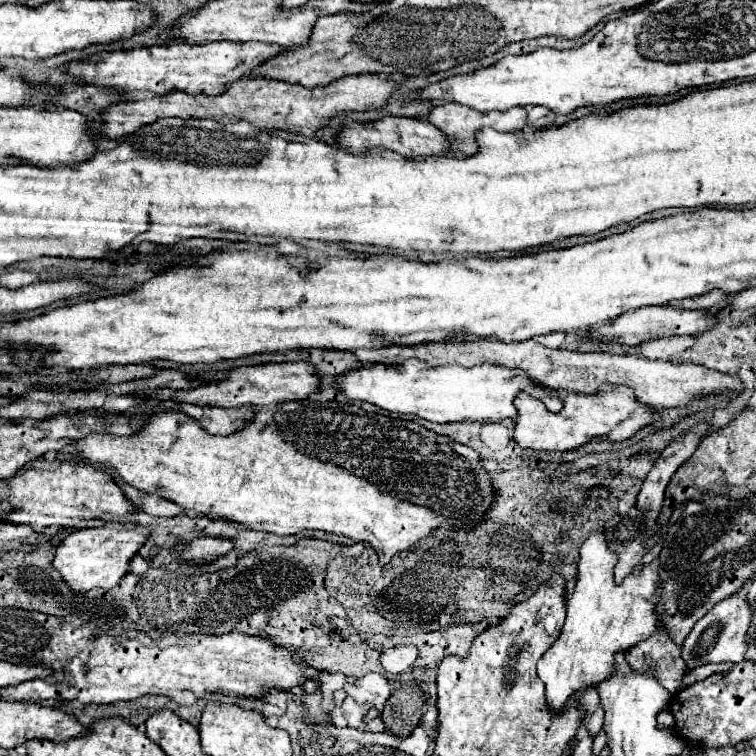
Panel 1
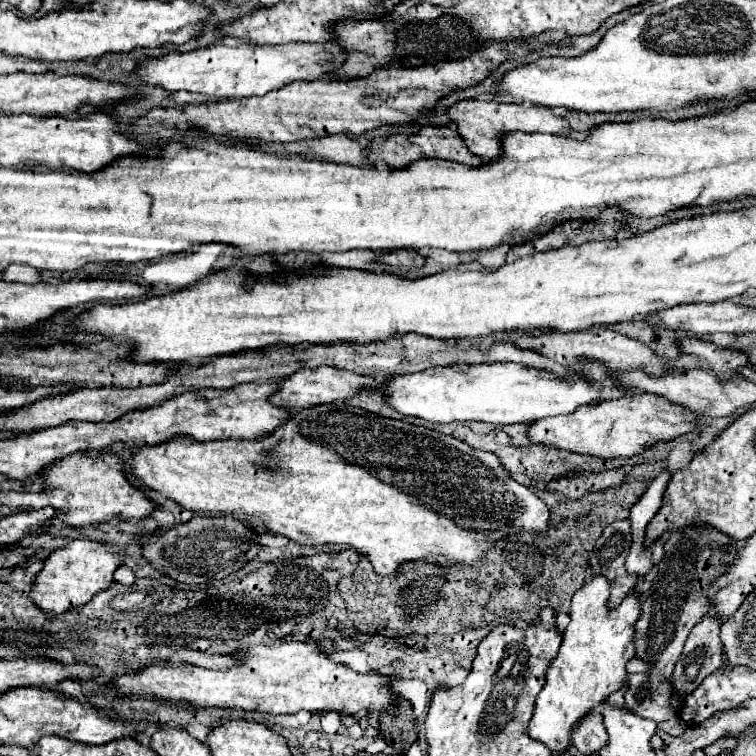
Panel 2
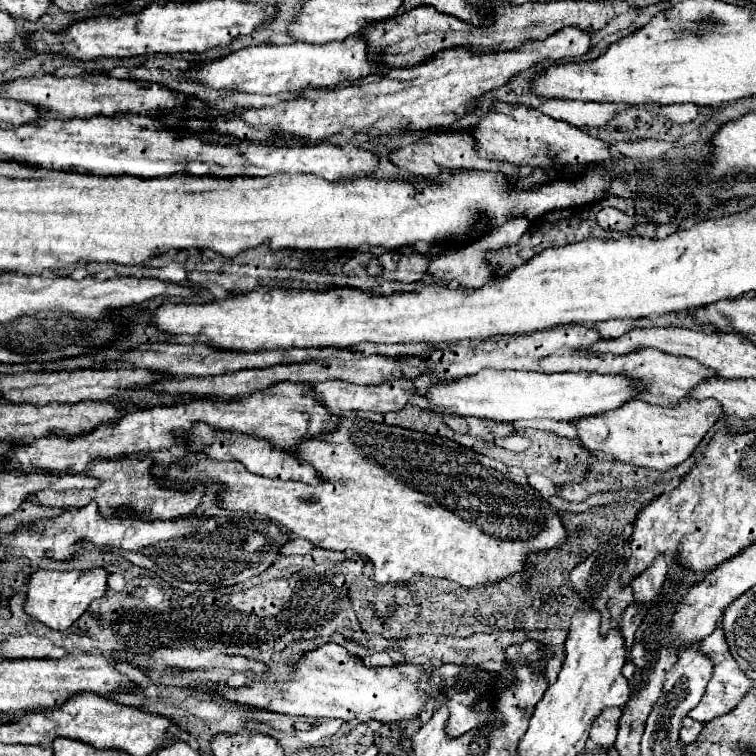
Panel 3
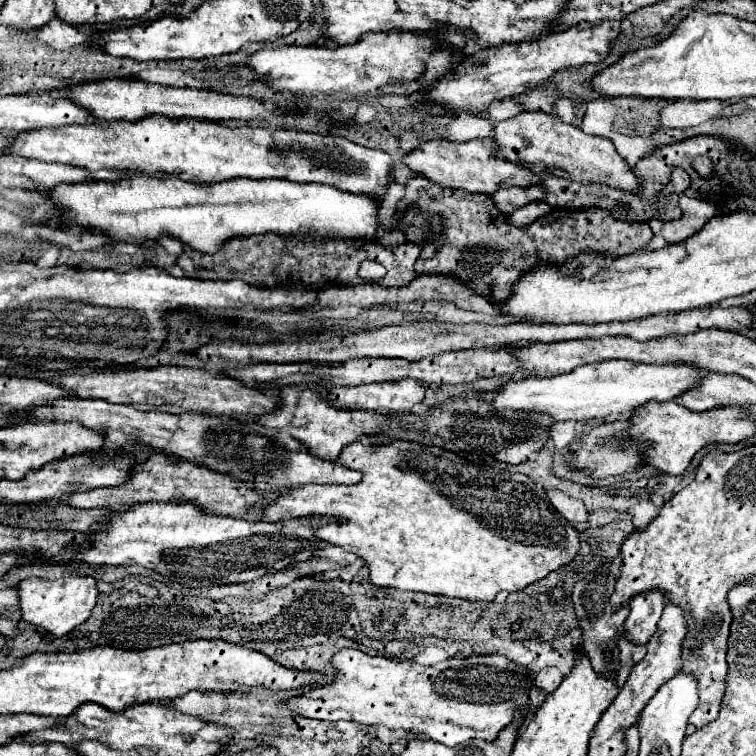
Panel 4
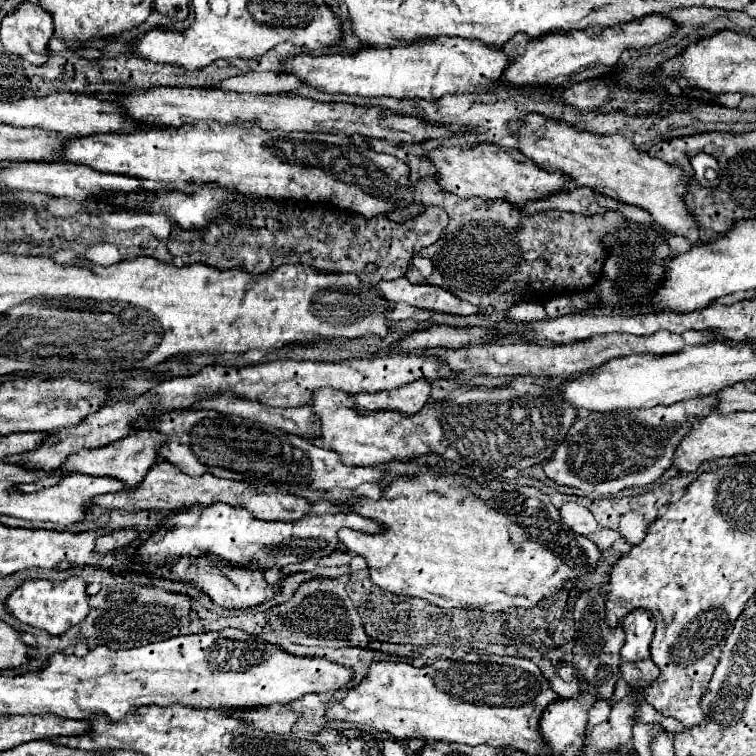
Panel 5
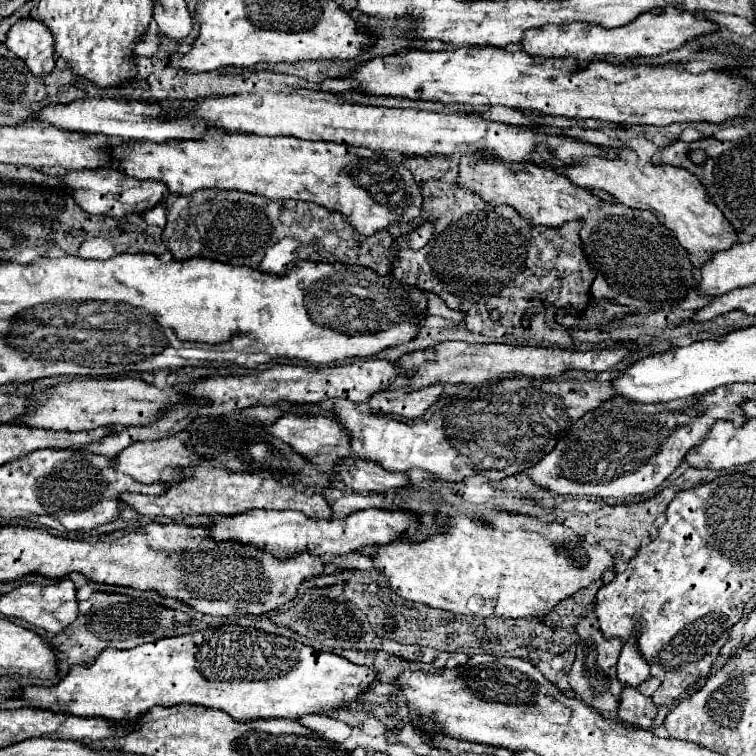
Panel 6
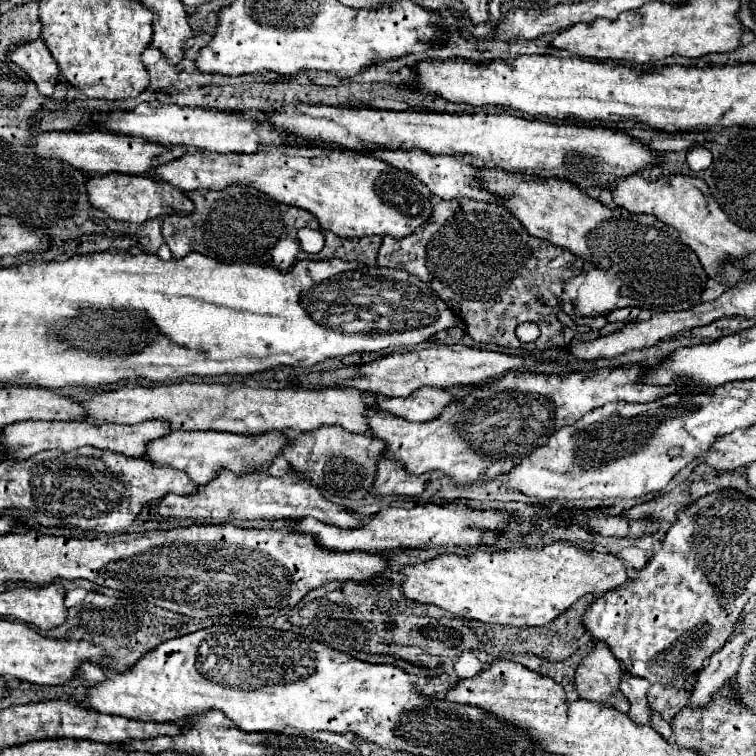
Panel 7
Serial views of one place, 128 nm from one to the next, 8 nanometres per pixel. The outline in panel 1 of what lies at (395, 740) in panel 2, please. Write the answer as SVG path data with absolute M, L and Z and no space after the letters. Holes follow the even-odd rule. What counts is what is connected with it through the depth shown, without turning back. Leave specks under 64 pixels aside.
M418 686L394 690L384 706L386 730L398 738L408 736L424 716L424 694Z

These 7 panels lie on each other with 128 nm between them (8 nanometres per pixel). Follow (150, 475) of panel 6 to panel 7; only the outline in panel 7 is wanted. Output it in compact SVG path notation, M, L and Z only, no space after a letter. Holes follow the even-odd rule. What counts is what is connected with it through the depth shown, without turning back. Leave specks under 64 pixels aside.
M176 430L160 440L148 444L148 460L152 464L168 464L176 470L186 472L196 484L206 484L220 474L220 470L230 470L236 476L258 472L264 466L270 466L274 458L290 440L282 430L268 430L258 436L244 436L234 432L184 432Z

